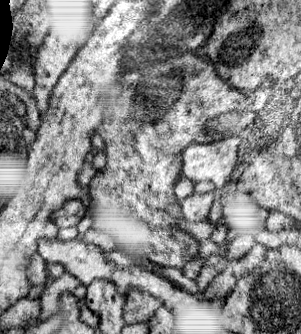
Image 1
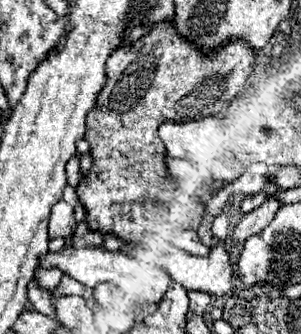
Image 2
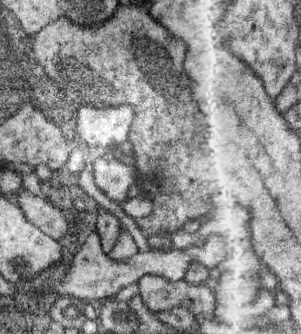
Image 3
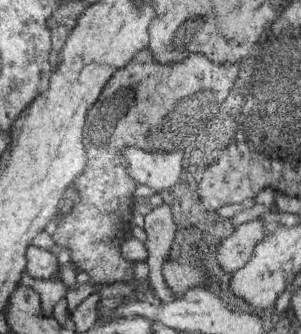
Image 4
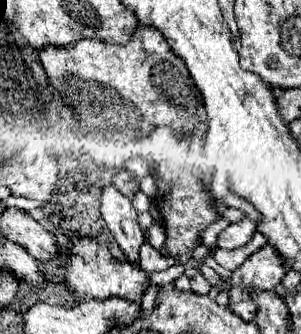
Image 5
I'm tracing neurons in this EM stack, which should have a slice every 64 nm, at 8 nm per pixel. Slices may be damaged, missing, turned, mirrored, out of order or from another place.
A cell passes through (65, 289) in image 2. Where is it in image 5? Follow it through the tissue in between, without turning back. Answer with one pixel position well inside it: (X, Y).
(228, 259)

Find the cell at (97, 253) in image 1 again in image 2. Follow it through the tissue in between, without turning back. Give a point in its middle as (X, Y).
(215, 274)

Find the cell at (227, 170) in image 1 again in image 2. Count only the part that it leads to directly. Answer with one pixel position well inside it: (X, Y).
(185, 141)

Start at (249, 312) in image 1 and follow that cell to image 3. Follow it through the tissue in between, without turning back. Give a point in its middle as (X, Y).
(16, 250)

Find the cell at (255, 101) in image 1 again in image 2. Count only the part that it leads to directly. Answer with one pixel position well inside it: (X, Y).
(154, 80)

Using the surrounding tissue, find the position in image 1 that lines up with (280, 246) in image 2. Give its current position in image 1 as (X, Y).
(271, 292)

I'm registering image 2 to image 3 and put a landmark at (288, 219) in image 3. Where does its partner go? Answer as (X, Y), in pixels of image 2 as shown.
(13, 225)

